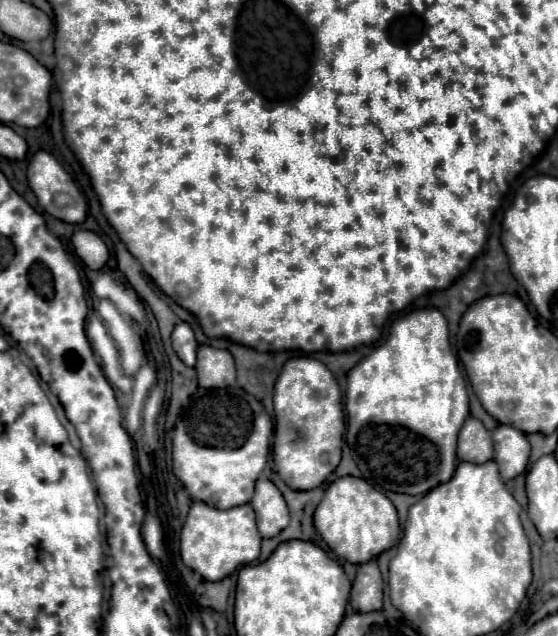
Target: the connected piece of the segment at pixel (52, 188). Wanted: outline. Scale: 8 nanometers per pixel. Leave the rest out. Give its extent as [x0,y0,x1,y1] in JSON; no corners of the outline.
[26,150,86,224]

